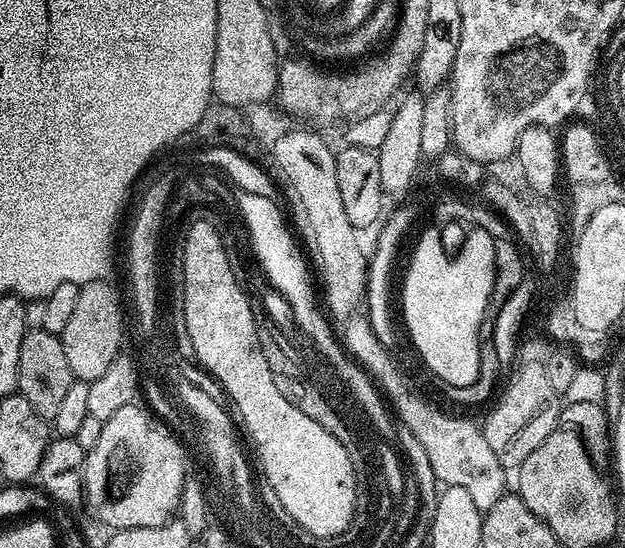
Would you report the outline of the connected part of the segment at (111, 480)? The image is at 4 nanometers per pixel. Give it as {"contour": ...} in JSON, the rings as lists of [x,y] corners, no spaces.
{"contour":[[[133,403],[126,407],[120,408],[114,415],[110,415],[110,419],[106,419],[102,427],[102,435],[98,435],[98,443],[94,443],[94,447],[90,447],[84,454],[84,492],[82,494],[83,504],[88,504],[88,509],[101,521],[104,525],[109,525],[109,530],[117,529],[133,529],[134,527],[158,527],[166,525],[173,520],[174,514],[180,508],[180,496],[186,490],[186,457],[184,461],[184,449],[181,438],[176,433],[172,434],[154,414],[148,409],[143,409],[140,403]]]}

